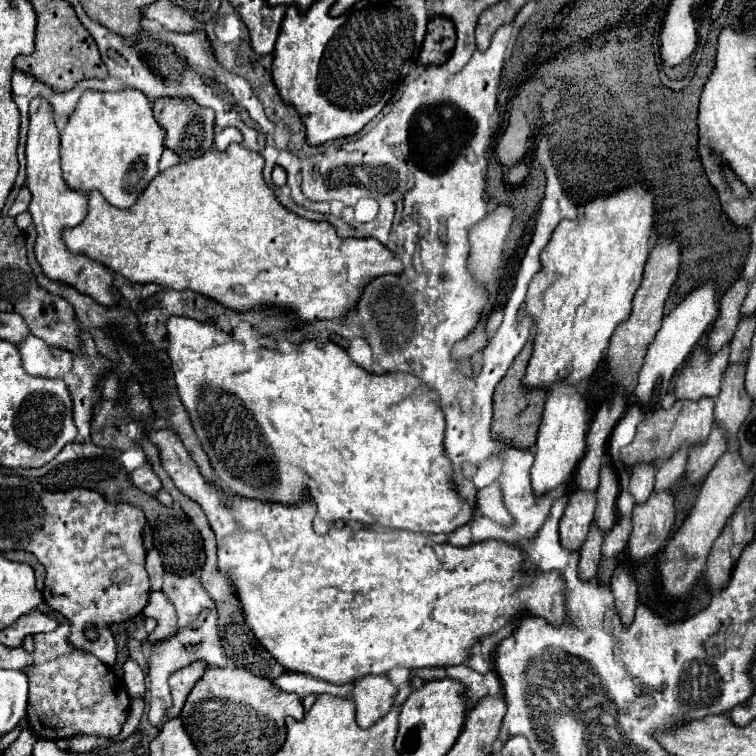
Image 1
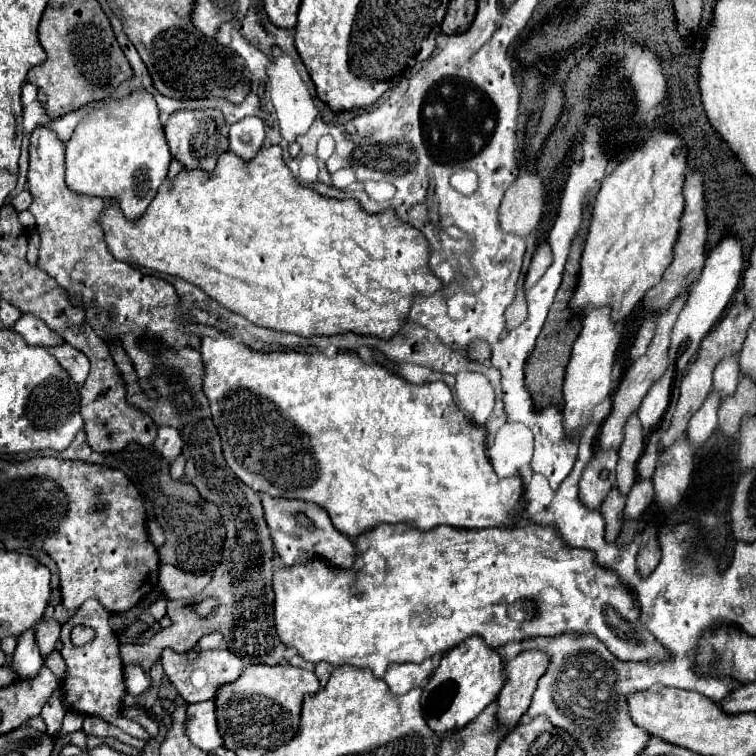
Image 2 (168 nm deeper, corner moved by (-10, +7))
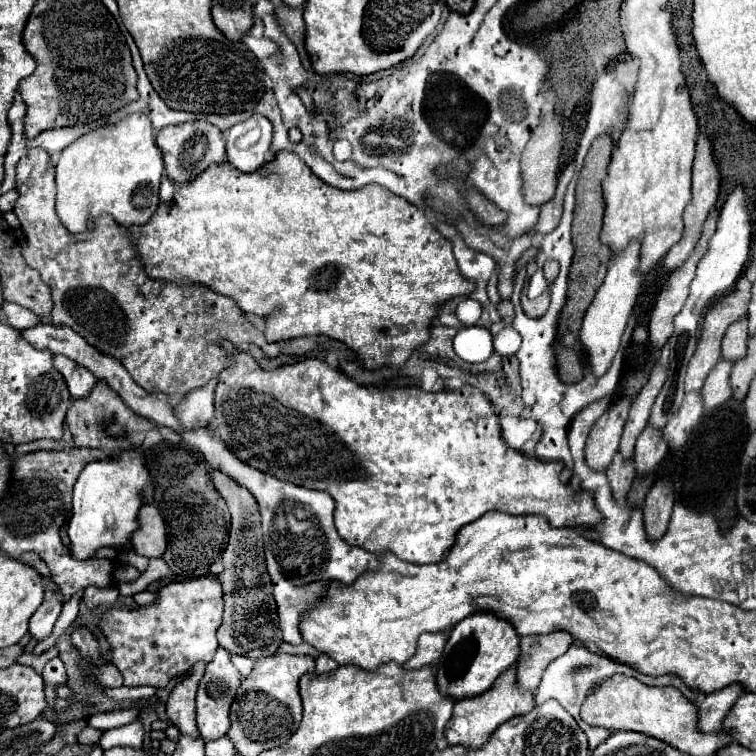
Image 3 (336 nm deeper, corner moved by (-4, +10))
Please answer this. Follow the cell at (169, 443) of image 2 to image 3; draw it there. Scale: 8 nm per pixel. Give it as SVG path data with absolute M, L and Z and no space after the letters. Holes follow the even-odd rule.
M217 378L209 382L205 388L191 390L183 396L175 412L187 428L201 428L215 420L215 406L213 406L215 386L217 386Z

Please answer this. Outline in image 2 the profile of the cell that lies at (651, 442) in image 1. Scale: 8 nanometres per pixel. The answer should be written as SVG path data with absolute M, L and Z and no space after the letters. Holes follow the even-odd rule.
M737 355L723 359L713 373L713 391L719 393L719 397L731 397L731 393L735 393L737 383L739 383L739 363L737 363Z

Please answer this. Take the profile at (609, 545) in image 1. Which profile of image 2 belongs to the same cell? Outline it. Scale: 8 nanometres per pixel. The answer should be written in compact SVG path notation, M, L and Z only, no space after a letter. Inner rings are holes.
M637 481L627 495L627 509L623 511L625 519L627 521L641 519L651 503L653 503L653 483L651 481Z

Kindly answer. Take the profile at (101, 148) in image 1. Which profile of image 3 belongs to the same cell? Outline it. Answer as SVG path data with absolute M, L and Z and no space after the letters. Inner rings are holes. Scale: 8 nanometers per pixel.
M131 114L125 120L89 132L67 146L57 162L57 214L69 232L85 232L101 214L111 214L121 226L143 226L159 206L163 154L153 140L151 120Z

